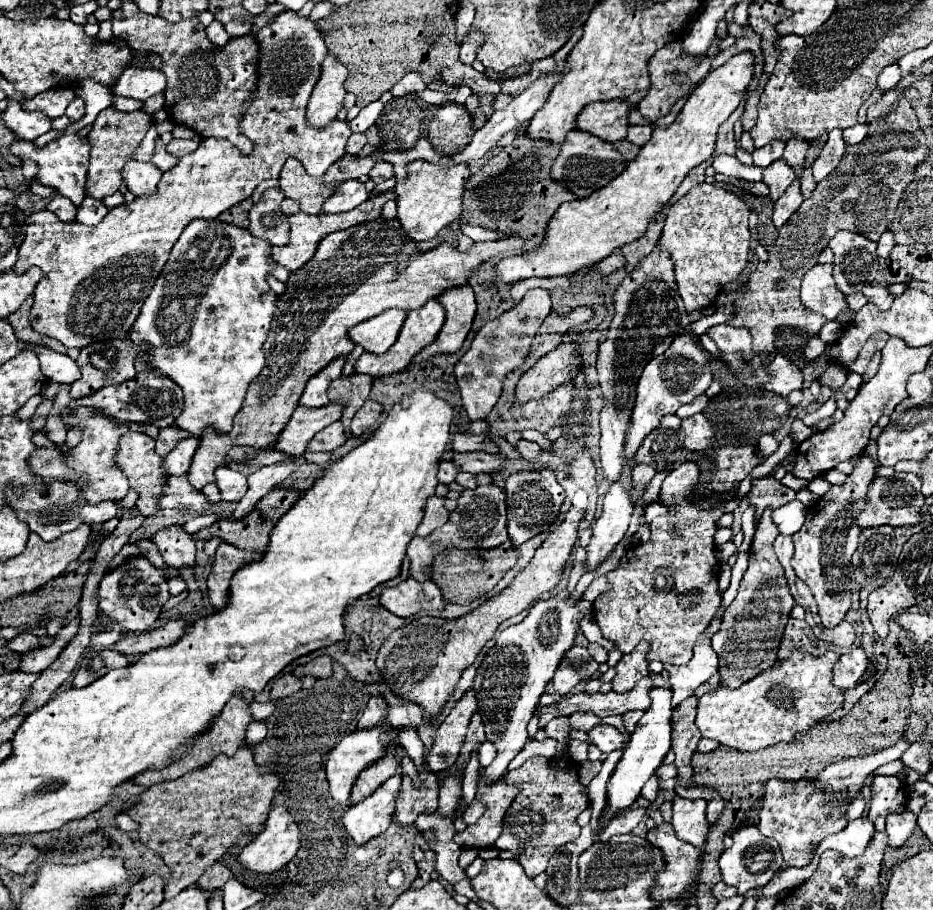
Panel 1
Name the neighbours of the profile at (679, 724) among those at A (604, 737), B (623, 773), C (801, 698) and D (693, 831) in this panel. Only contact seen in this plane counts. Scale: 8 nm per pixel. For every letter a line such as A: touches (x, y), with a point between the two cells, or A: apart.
A: apart
B: touches (671, 728)
C: touches (695, 721)
D: touches (685, 797)

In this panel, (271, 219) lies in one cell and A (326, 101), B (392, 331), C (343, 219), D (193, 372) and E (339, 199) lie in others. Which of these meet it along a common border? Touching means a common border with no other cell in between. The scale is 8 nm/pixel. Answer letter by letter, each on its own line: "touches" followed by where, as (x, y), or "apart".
A: apart
B: apart
C: touches (288, 234)
D: touches (259, 237)
E: apart

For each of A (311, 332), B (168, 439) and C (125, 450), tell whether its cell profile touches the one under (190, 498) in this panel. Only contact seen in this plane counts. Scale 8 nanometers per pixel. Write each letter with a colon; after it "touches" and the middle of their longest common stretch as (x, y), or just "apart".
A: touches (192, 487)
B: apart
C: touches (161, 494)

